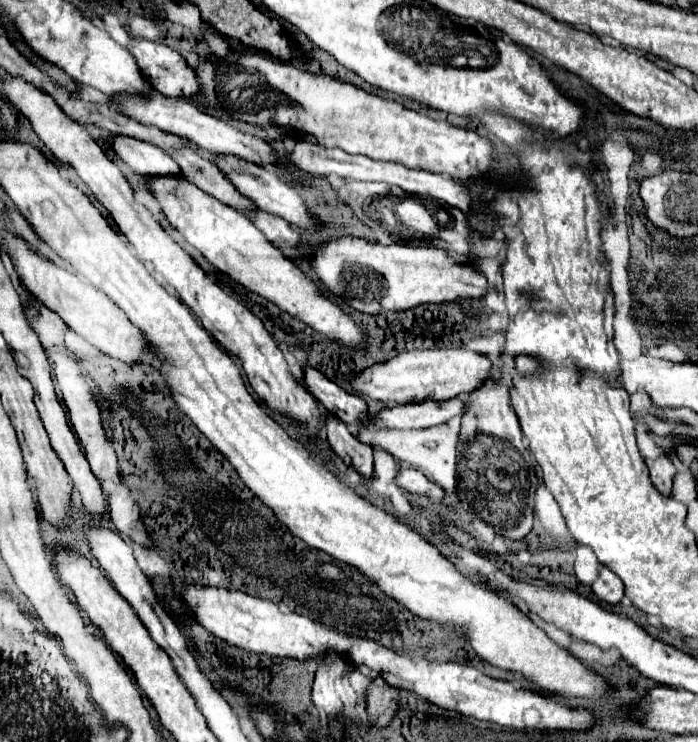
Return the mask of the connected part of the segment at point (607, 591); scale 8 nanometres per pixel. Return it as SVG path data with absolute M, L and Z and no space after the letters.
M604 567L598 575L598 579L592 583L592 591L596 593L596 597L600 601L616 605L616 603L620 603L620 599L624 595L624 585L620 583L620 579L610 569Z

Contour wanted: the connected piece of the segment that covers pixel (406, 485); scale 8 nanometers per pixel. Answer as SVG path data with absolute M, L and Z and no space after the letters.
M400 469L394 477L394 483L398 487L402 487L408 493L416 493L416 495L424 495L432 501L442 501L444 499L444 489L434 485L432 481L428 481L420 471L416 469Z

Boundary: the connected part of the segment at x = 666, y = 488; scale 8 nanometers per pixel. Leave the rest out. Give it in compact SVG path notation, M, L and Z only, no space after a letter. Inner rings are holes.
M660 455L658 459L646 459L646 465L650 469L650 479L654 483L654 487L670 497L672 495L672 483L674 483L674 475L676 475L676 467L674 463L666 457L666 455Z

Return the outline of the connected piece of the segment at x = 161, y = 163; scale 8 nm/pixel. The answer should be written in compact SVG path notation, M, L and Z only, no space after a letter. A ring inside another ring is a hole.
M118 135L110 137L110 149L120 161L142 177L180 175L180 167L158 145Z

